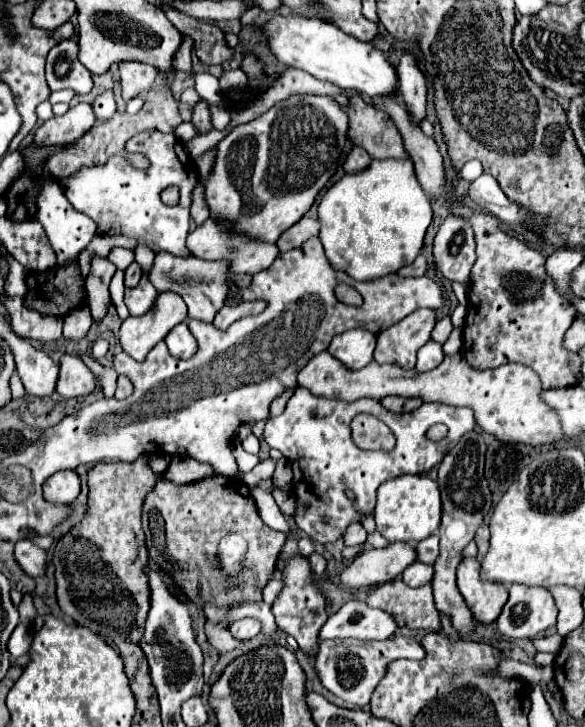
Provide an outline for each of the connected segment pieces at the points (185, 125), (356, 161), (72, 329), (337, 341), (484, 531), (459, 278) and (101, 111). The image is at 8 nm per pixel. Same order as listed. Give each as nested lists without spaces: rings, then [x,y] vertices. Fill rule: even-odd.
[[[182,122],[174,131],[174,136],[182,142],[186,142],[196,135],[197,131],[190,122]]]
[[[352,147],[352,151],[350,151],[350,153],[346,155],[346,159],[344,159],[344,171],[346,171],[346,173],[362,171],[362,169],[366,169],[366,167],[370,165],[370,161],[372,161],[372,157],[370,157],[364,149]]]
[[[86,305],[74,307],[74,311],[70,311],[70,315],[66,315],[66,319],[64,319],[64,337],[82,339],[88,333],[90,325],[92,325],[90,309]]]
[[[352,329],[336,335],[328,345],[328,353],[342,361],[348,369],[362,369],[372,361],[376,335],[362,329]]]
[[[482,523],[482,525],[478,527],[474,541],[476,541],[476,545],[478,545],[478,557],[486,555],[488,547],[490,547],[490,531],[488,531],[488,525],[486,525],[486,523]]]
[[[446,217],[446,221],[440,225],[432,257],[436,271],[448,279],[462,285],[468,285],[470,269],[476,259],[476,243],[474,243],[474,231],[464,219],[460,217]]]
[[[108,89],[104,93],[100,93],[94,101],[94,113],[96,113],[96,119],[98,121],[106,121],[110,119],[110,115],[116,113],[116,101],[114,101],[114,91]]]

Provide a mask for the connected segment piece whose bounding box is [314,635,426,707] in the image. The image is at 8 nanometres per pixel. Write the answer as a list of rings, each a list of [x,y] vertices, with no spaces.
[[[396,635],[394,639],[384,639],[384,641],[358,641],[358,639],[332,639],[332,641],[322,641],[320,649],[316,653],[316,675],[322,681],[322,685],[334,693],[336,697],[364,707],[368,705],[372,691],[376,689],[378,681],[384,677],[386,665],[394,659],[416,659],[420,661],[426,655],[424,647],[408,637]]]

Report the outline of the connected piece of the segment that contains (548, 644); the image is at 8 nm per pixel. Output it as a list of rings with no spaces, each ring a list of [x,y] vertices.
[[[548,635],[548,637],[538,637],[534,639],[534,647],[536,647],[537,652],[548,652],[557,654],[562,648],[562,637],[560,635]]]

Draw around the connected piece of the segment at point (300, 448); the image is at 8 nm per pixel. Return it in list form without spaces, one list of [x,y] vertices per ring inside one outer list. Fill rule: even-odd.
[[[298,387],[294,391],[294,397],[288,399],[284,413],[266,421],[264,439],[270,447],[282,451],[292,465],[294,483],[298,485],[294,487],[294,493],[298,497],[296,525],[306,531],[316,543],[330,545],[344,535],[346,527],[352,521],[360,521],[362,515],[374,511],[376,491],[384,481],[406,473],[424,473],[432,469],[446,457],[446,453],[454,447],[454,443],[458,443],[462,435],[474,429],[474,411],[470,411],[468,407],[422,403],[416,411],[410,413],[390,413],[378,399],[358,399],[354,403],[340,399],[320,399],[304,387]],[[358,413],[372,413],[390,427],[396,437],[394,451],[368,453],[352,443],[350,421]],[[436,423],[448,425],[448,435],[440,443],[434,443],[426,437],[426,431]],[[346,489],[354,491],[356,501],[350,501],[344,495]],[[304,503],[310,503],[310,507],[304,509]],[[322,517],[328,517],[330,521],[324,523]]]

